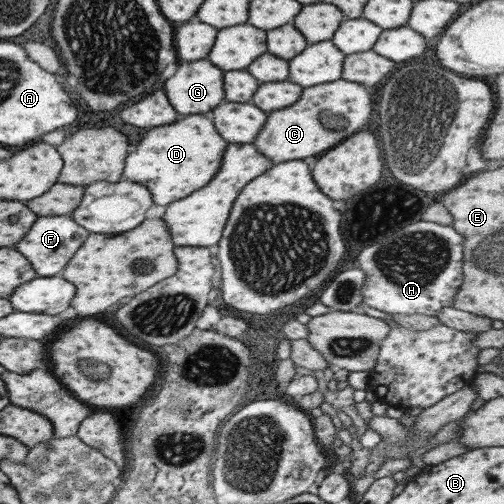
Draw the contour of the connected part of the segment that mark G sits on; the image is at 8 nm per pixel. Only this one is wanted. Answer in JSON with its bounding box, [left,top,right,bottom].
[165,58,223,116]

